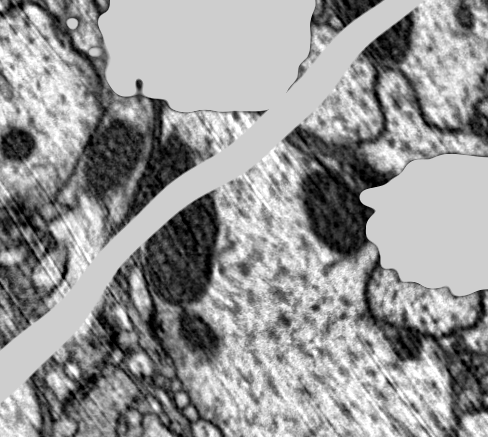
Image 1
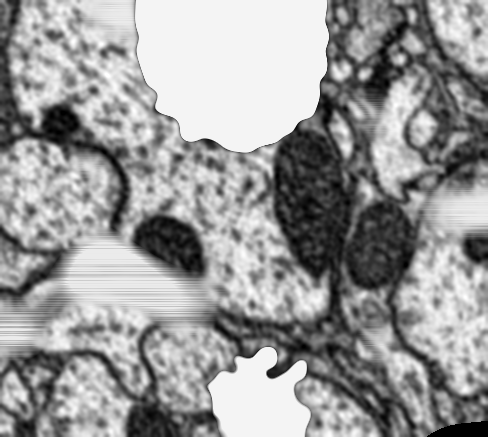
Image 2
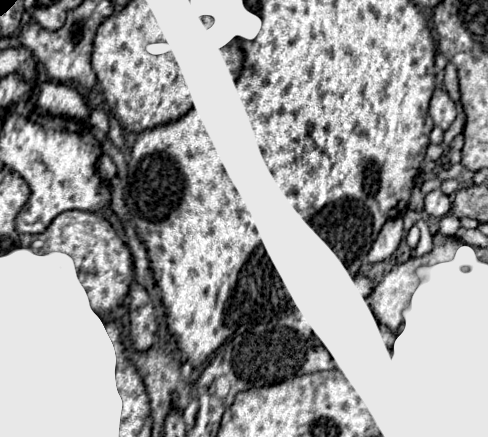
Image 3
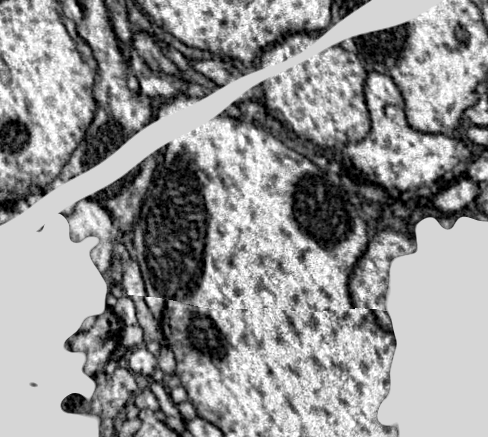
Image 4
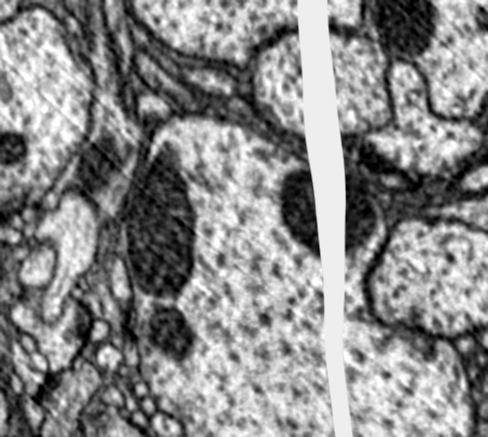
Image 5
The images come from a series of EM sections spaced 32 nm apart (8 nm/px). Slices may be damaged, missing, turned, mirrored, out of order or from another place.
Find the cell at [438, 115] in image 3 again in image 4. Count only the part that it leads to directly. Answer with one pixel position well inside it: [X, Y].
[207, 435]

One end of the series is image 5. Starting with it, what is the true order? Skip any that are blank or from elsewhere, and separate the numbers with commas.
5, 4, 1, 2, 3

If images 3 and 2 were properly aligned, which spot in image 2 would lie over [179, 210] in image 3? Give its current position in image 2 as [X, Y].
[204, 251]

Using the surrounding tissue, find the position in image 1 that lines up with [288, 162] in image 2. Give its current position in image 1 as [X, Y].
[193, 275]

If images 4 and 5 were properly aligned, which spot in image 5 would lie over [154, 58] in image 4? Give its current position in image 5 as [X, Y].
[151, 72]

